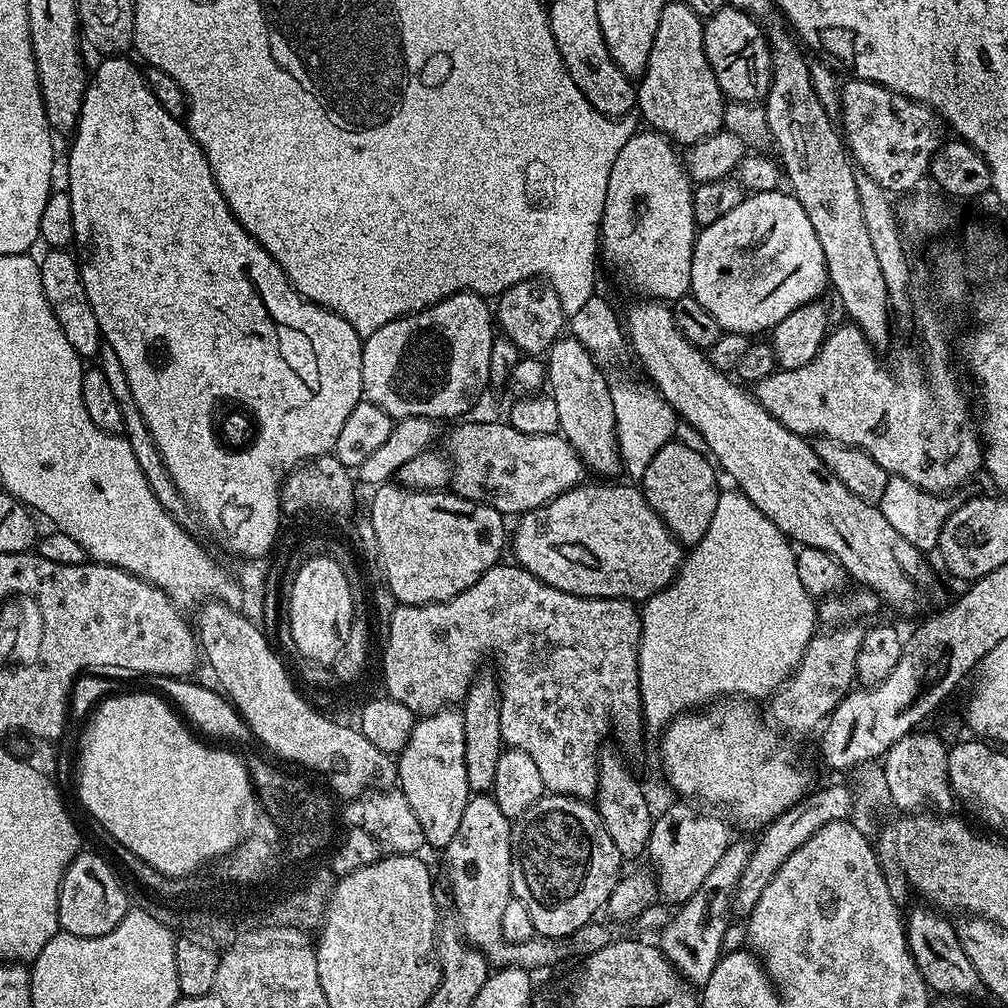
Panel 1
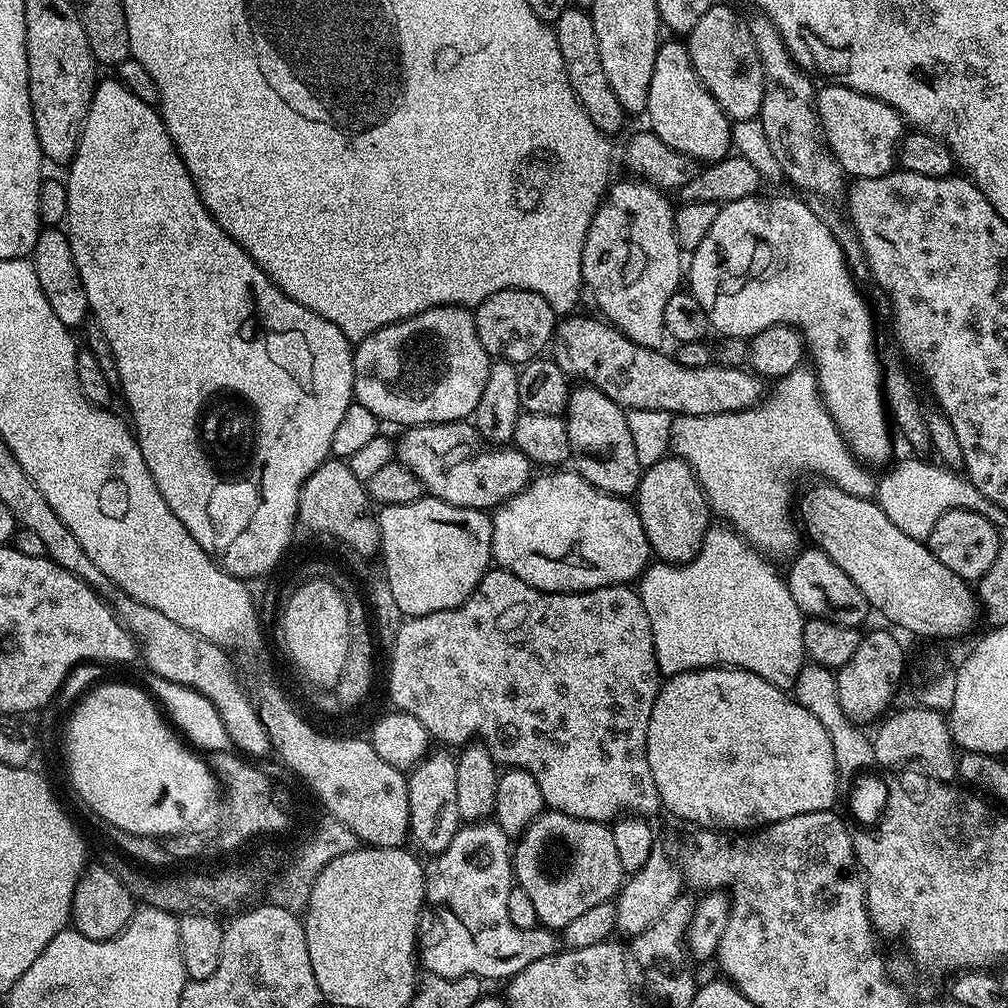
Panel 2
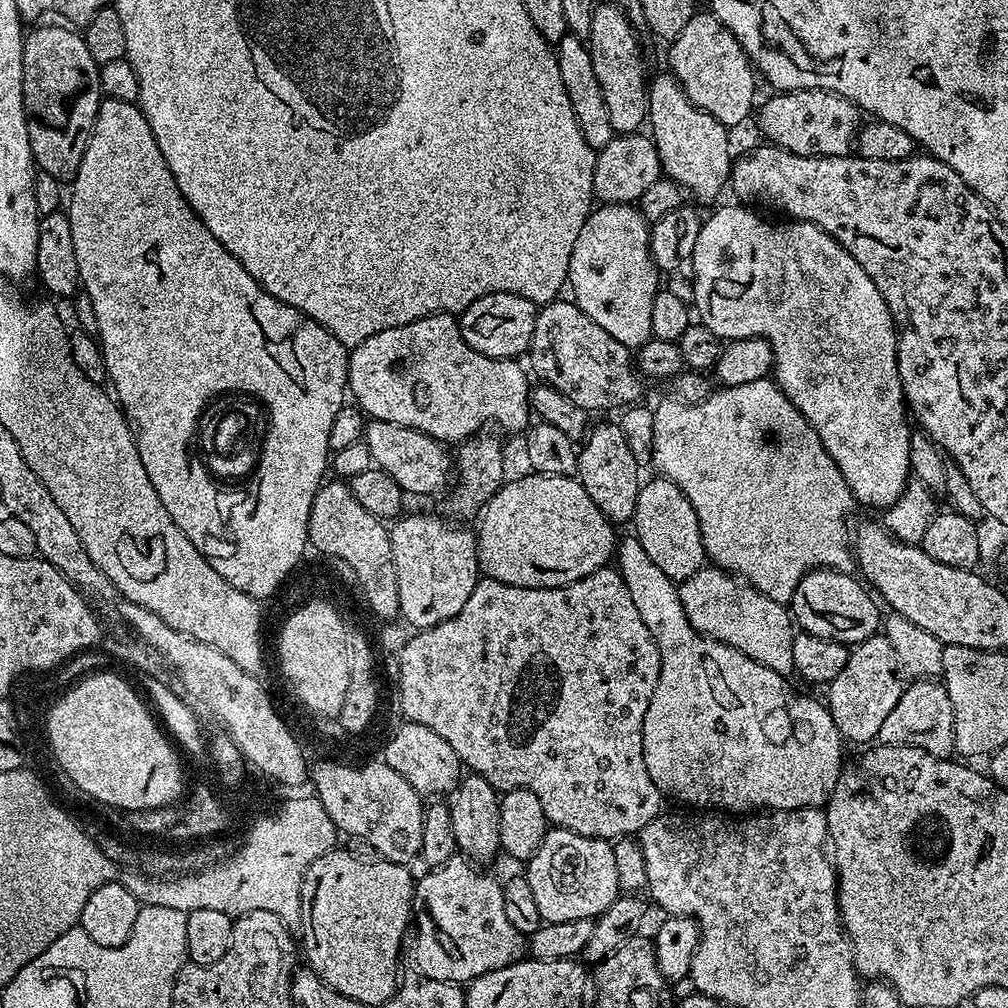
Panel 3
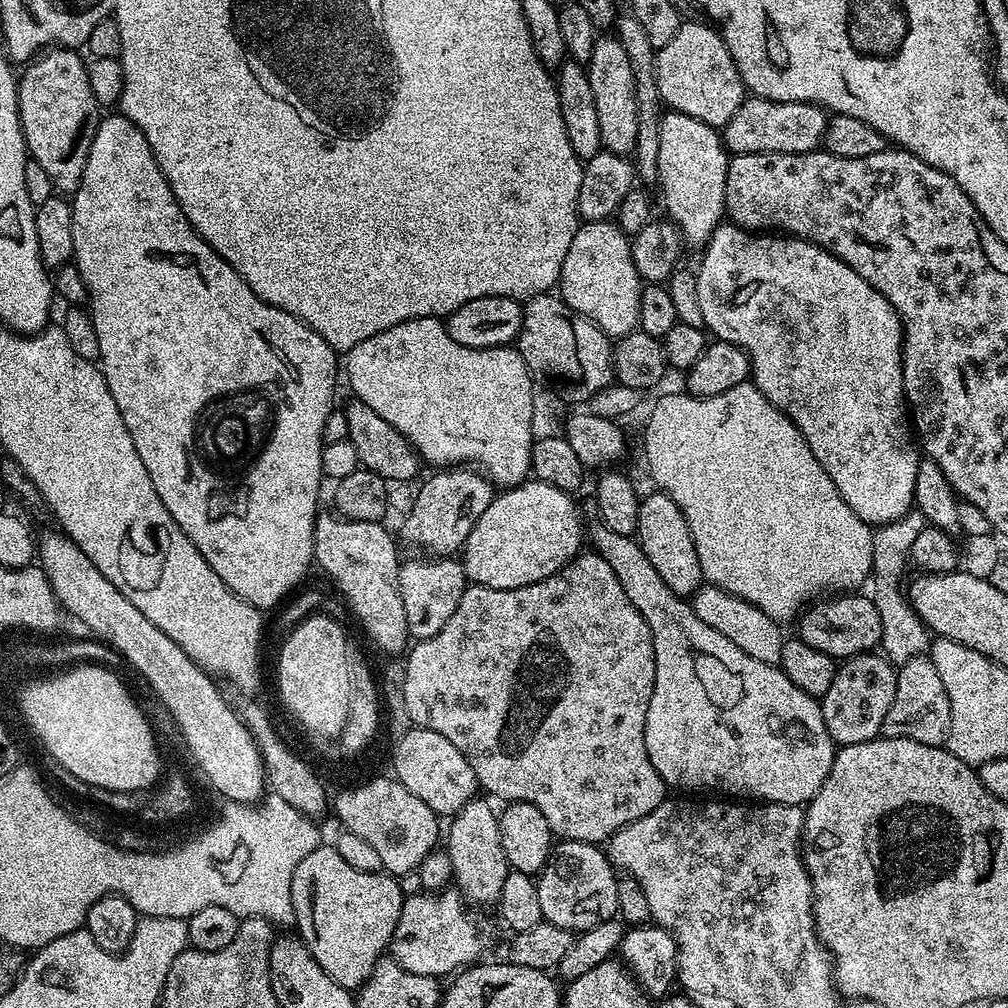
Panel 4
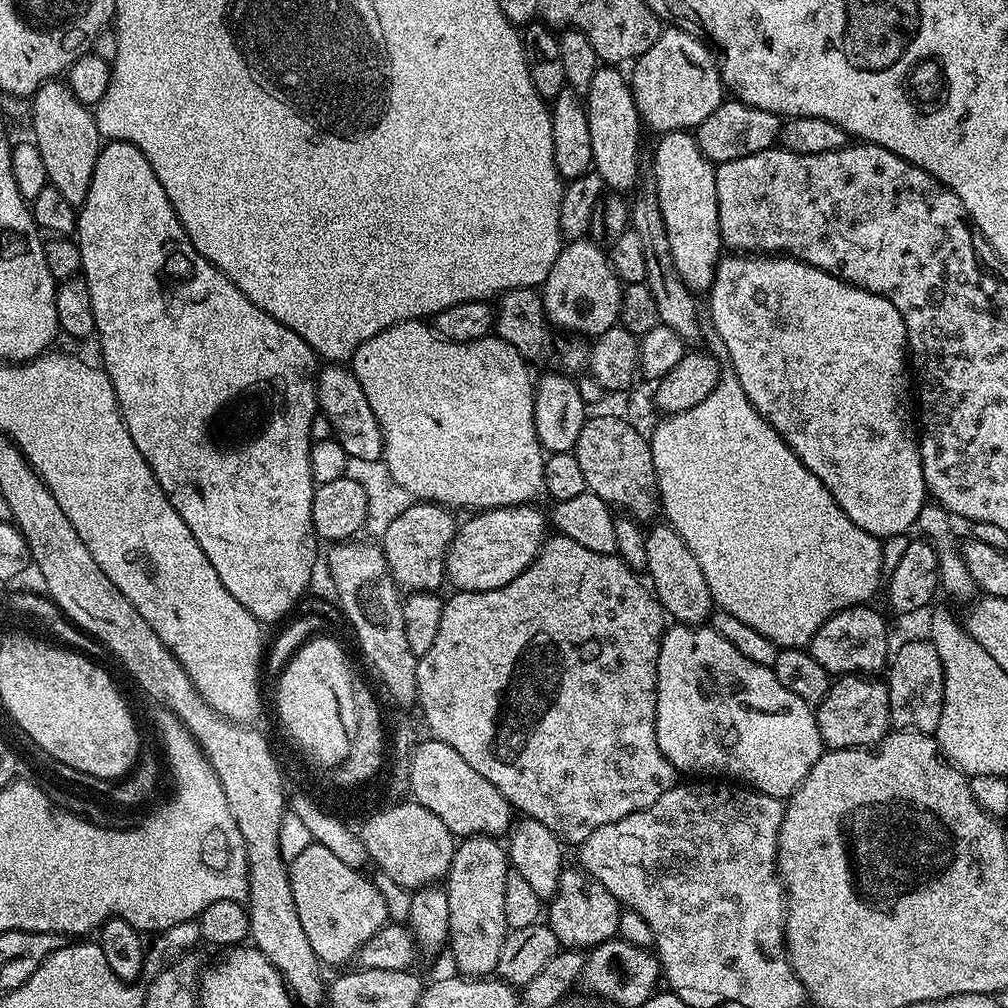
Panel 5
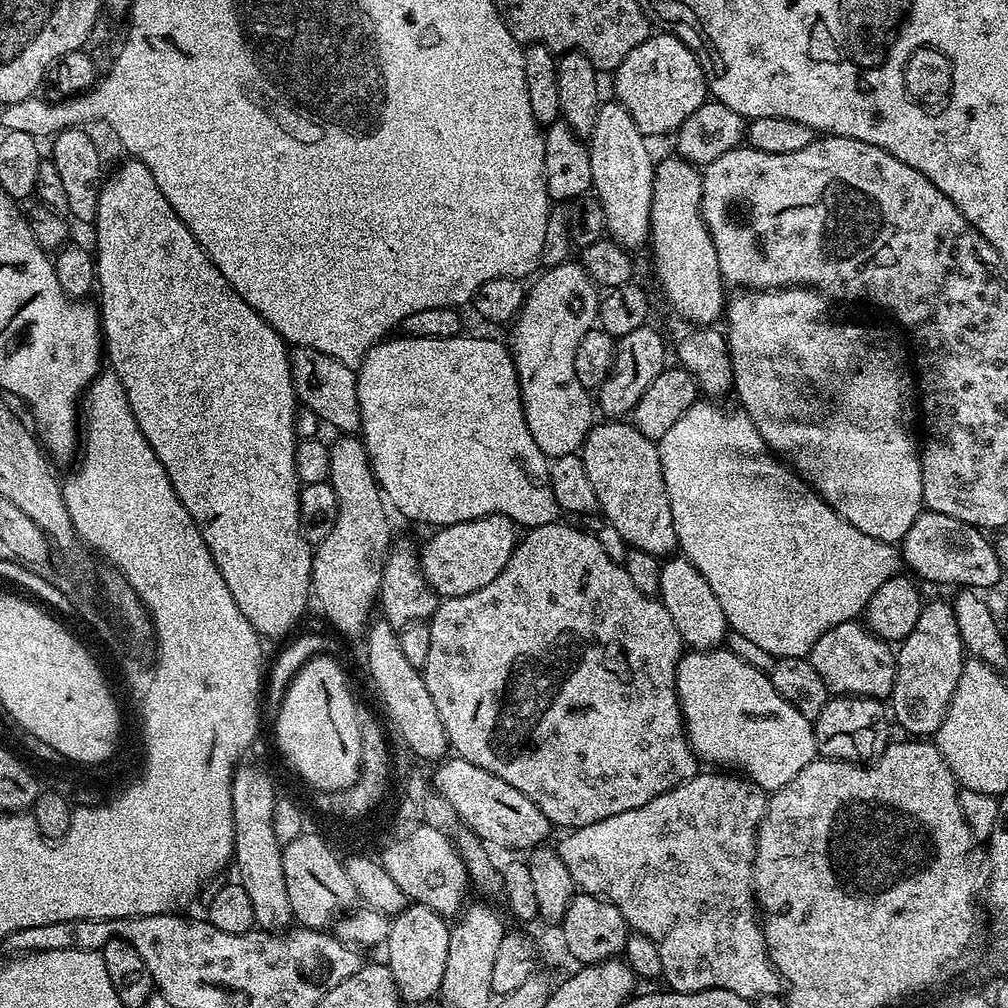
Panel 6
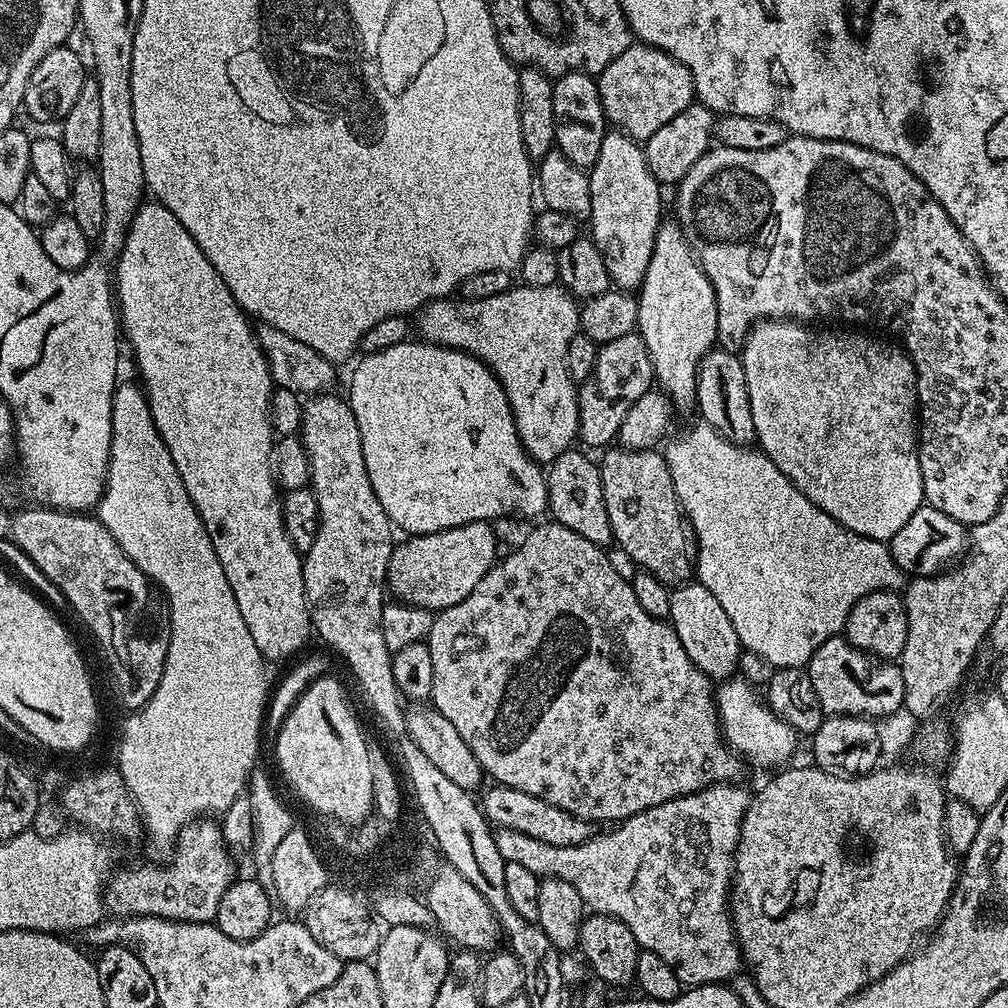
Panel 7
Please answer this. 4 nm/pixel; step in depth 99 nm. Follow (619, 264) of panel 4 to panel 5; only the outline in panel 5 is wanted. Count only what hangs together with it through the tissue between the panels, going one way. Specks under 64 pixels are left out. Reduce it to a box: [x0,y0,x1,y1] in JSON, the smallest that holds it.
[542,239,624,334]

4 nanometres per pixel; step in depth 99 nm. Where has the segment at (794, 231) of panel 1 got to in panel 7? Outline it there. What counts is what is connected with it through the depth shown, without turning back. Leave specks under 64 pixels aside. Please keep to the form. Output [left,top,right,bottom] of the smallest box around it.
[739,320,924,542]

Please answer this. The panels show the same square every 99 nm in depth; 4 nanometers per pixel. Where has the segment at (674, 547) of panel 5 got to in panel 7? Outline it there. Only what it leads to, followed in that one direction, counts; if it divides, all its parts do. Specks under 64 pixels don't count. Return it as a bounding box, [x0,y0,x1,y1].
[670,582,742,682]

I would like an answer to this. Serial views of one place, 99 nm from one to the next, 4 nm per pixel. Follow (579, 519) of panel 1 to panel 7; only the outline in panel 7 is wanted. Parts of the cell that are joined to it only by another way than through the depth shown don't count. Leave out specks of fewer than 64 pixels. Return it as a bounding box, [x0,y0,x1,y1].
[387,520,498,610]

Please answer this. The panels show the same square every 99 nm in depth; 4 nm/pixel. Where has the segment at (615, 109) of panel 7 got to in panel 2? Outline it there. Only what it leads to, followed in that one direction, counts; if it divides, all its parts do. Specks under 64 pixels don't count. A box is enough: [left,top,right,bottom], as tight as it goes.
[686,2,762,122]

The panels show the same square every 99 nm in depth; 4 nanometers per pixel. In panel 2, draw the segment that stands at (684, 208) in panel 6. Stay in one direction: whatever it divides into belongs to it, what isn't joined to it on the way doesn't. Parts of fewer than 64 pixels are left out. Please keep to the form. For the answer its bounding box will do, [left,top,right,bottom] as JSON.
[646,38,733,162]

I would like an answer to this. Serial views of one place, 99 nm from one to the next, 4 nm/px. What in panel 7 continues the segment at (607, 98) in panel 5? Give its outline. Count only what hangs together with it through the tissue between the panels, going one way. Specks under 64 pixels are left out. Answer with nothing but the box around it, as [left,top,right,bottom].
[588,130,662,290]

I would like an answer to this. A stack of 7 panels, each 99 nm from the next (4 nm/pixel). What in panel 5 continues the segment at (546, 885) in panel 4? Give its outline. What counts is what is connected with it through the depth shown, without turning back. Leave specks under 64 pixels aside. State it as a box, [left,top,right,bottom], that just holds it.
[546,866,622,950]

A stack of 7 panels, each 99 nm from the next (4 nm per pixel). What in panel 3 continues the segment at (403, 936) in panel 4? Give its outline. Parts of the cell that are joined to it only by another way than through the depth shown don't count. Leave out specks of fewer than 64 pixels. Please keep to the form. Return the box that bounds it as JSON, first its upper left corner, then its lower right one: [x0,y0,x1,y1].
[410,854,522,985]

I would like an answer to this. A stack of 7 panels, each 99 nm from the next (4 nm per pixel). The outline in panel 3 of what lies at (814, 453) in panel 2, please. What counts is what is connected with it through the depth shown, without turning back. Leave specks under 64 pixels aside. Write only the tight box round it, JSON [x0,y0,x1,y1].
[650,378,854,606]

